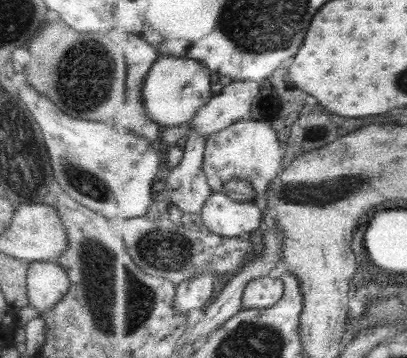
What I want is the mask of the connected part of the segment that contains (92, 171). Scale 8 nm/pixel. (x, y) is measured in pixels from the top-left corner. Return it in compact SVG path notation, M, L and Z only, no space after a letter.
M26 81L18 85L17 93L39 126L46 153L49 155L52 176L57 181L60 191L80 205L103 215L107 220L131 219L143 217L149 213L156 200L153 183L155 183L155 175L161 169L161 155L145 136L137 135L126 127L117 129L117 127L87 121L87 119L71 119L59 113L59 109L49 99L33 90Z

